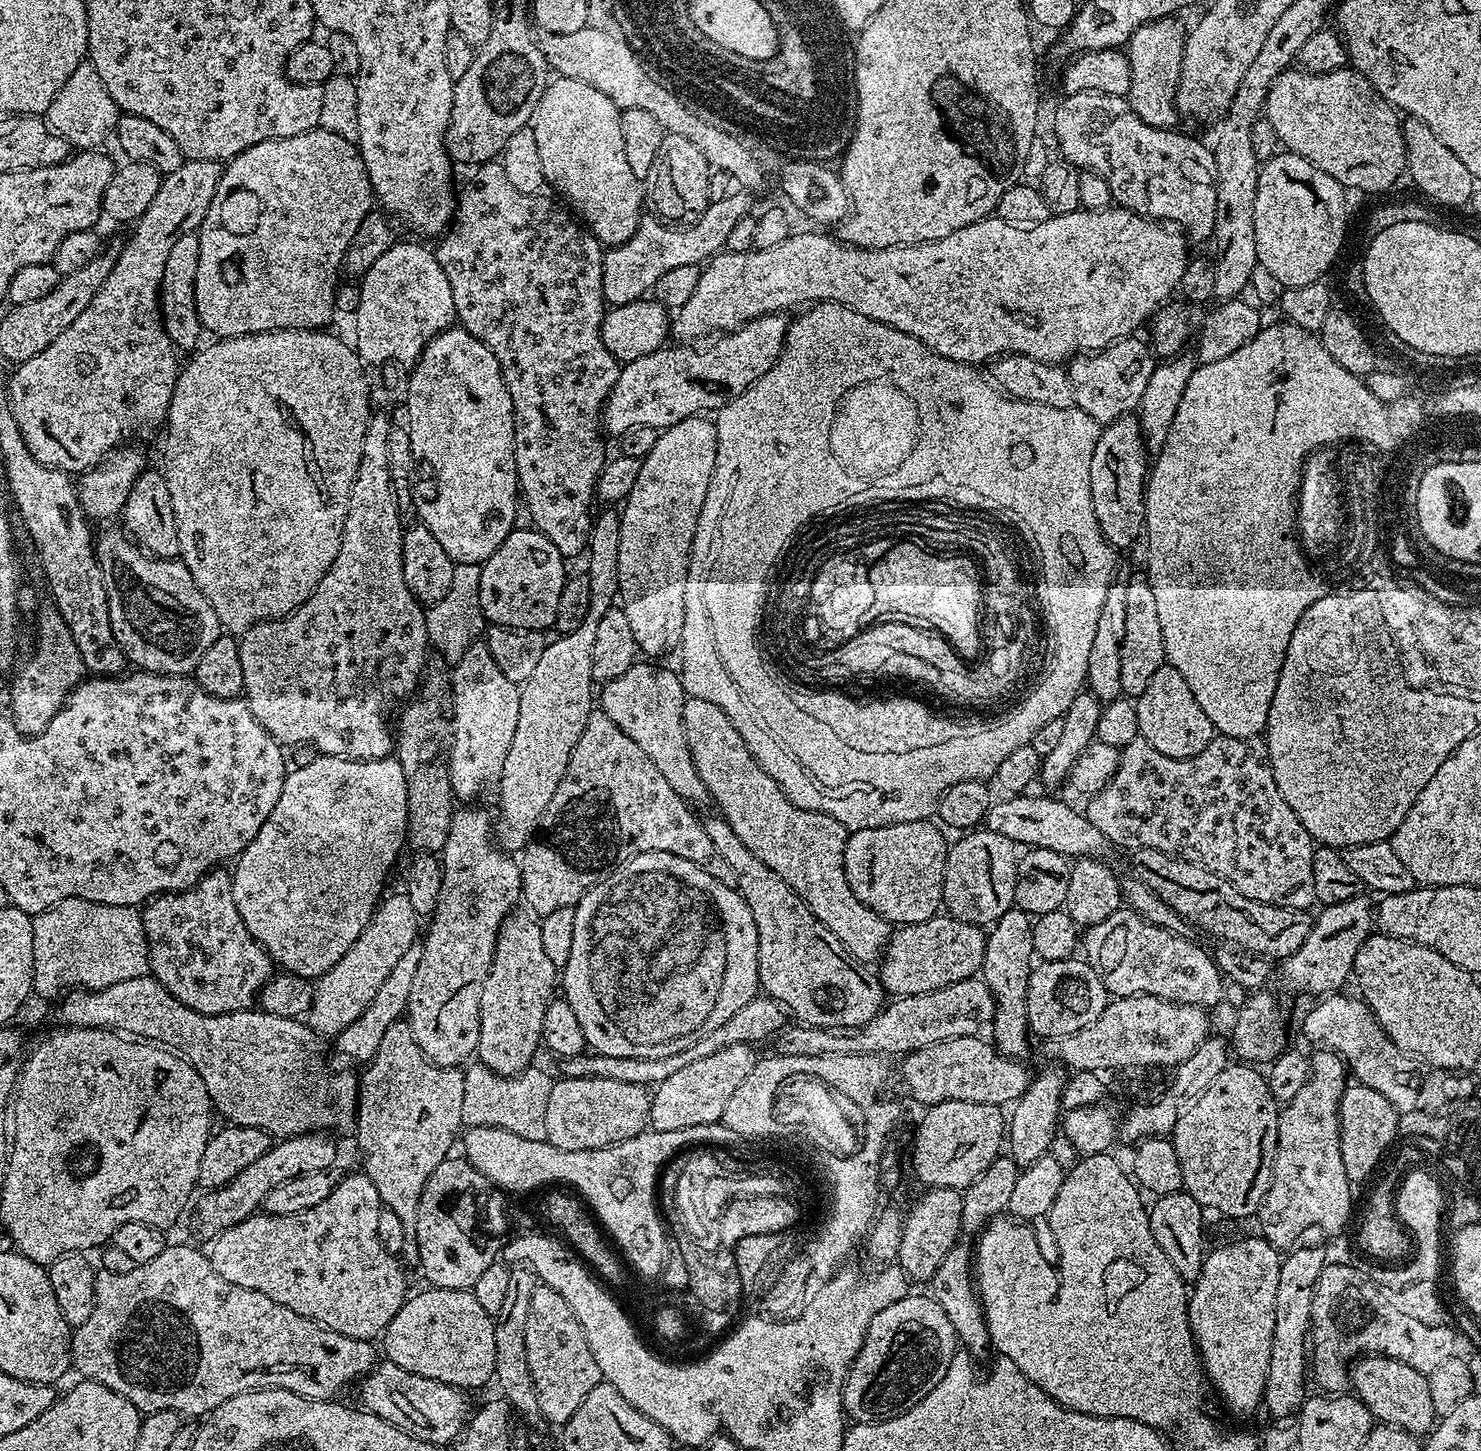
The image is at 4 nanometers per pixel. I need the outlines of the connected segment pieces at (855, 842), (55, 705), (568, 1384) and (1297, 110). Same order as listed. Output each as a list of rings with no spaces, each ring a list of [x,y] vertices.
[[[931,819],[898,822],[858,830],[848,837],[844,851],[846,882],[850,882],[854,898],[870,906],[870,910],[877,912],[889,925],[926,922],[941,911],[950,844],[944,841],[945,833],[932,823]]]
[[[55,607],[48,609],[40,616],[40,625],[36,628],[36,645],[28,657],[19,661],[12,680],[12,709],[10,715],[23,732],[43,732],[44,727],[64,707],[66,698],[85,679],[86,669],[78,646],[66,626],[66,622]]]
[[[540,1284],[534,1290],[534,1298],[530,1298],[530,1322],[526,1322],[526,1360],[530,1362],[530,1378],[534,1378],[534,1390],[538,1394],[541,1417],[556,1426],[563,1426],[582,1406],[586,1394],[594,1390],[594,1386],[602,1383],[598,1370],[598,1362],[586,1342],[586,1334],[572,1313],[572,1308],[562,1298],[562,1294],[555,1292],[549,1284]]]
[[[1351,66],[1338,68],[1333,72],[1292,71],[1293,70],[1283,71],[1277,79],[1273,81],[1272,85],[1269,86],[1269,94],[1268,97],[1265,98],[1262,111],[1263,115],[1270,122],[1270,126],[1274,126],[1274,134],[1276,135],[1277,141],[1279,141],[1287,151],[1298,154],[1310,162],[1314,162],[1314,166],[1318,166],[1318,170],[1326,170],[1326,174],[1330,174],[1330,178],[1334,178],[1346,190],[1357,188],[1360,192],[1384,192],[1400,175],[1402,177],[1405,175],[1408,159],[1406,158],[1406,146],[1404,145],[1404,129],[1402,127],[1401,113],[1393,108],[1387,100],[1383,100],[1383,98],[1378,95],[1371,80],[1367,80],[1361,72],[1357,72],[1356,69]]]

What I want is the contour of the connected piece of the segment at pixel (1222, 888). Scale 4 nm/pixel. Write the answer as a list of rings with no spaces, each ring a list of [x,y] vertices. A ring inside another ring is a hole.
[[[1137,848],[1131,856],[1131,875],[1154,890],[1154,894],[1158,894],[1158,898],[1193,929],[1201,928],[1206,935],[1220,940],[1216,942],[1223,942],[1242,952],[1251,952],[1254,956],[1263,956],[1272,962],[1283,962],[1300,949],[1302,942],[1306,942],[1306,934],[1310,934],[1314,919],[1311,911],[1251,900],[1225,876],[1153,848]]]

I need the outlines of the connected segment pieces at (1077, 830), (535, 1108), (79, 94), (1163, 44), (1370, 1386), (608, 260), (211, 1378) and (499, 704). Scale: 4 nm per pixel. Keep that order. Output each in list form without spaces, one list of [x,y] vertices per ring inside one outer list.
[[[1012,794],[1008,800],[997,799],[988,811],[986,828],[1010,838],[1017,846],[1029,849],[1045,848],[1060,852],[1069,858],[1096,858],[1106,848],[1102,830],[1088,820],[1083,811],[1071,808],[1064,800],[1052,796],[1032,796],[1033,794]]]
[[[469,1063],[463,1069],[466,1087],[462,1098],[462,1118],[465,1125],[485,1124],[510,1130],[522,1138],[547,1140],[546,1102],[550,1102],[554,1076],[536,1067],[529,1066],[514,1076],[500,1076],[485,1064]]]
[[[90,62],[82,63],[70,78],[66,78],[66,86],[58,90],[54,102],[50,102],[46,119],[52,131],[63,136],[69,145],[80,150],[88,150],[100,146],[104,139],[111,137],[116,130],[116,123],[121,118],[120,107],[110,98],[110,90],[102,86],[102,78],[98,78],[98,70]]]
[[[1165,18],[1143,24],[1141,28],[1134,30],[1126,45],[1126,55],[1130,64],[1130,90],[1126,99],[1134,110],[1134,114],[1138,114],[1138,118],[1142,118],[1142,122],[1159,128],[1175,129],[1177,127],[1176,87],[1180,81],[1180,67],[1182,66],[1186,35],[1185,25],[1180,25],[1178,21],[1179,19],[1176,18]]]
[[[1365,1356],[1355,1363],[1351,1371],[1355,1395],[1371,1410],[1373,1417],[1391,1428],[1405,1428],[1413,1434],[1427,1434],[1432,1431],[1438,1417],[1434,1402],[1430,1400],[1428,1377],[1389,1356]]]
[[[737,190],[729,198],[713,200],[695,223],[688,225],[673,225],[655,215],[643,215],[635,233],[626,243],[613,245],[605,251],[605,301],[613,307],[629,304],[645,297],[667,271],[679,266],[701,265],[710,260],[724,248],[726,239],[738,221],[753,213],[753,196],[751,191]]]
[[[169,1243],[162,1250],[162,1254],[158,1254],[158,1258],[150,1258],[150,1262],[137,1264],[134,1270],[130,1270],[126,1274],[97,1271],[94,1310],[90,1314],[90,1318],[86,1318],[86,1322],[75,1325],[72,1334],[71,1367],[75,1371],[77,1368],[83,1379],[105,1384],[110,1390],[122,1394],[141,1414],[170,1410],[179,1412],[184,1418],[207,1417],[208,1413],[214,1411],[218,1406],[222,1406],[230,1398],[243,1392],[255,1392],[257,1388],[285,1388],[311,1400],[336,1400],[339,1392],[347,1384],[355,1385],[372,1369],[377,1360],[378,1348],[373,1341],[338,1334],[338,1330],[330,1330],[316,1320],[306,1318],[302,1314],[294,1314],[294,1310],[290,1310],[290,1306],[282,1306],[282,1302],[274,1302],[274,1298],[266,1298],[266,1294],[262,1294],[258,1290],[250,1290],[246,1286],[234,1286],[234,1282],[226,1282],[226,1278],[222,1278],[222,1274],[218,1274],[218,1270],[214,1270],[211,1259],[205,1253],[203,1256],[198,1249],[191,1248],[188,1244]]]
[[[473,642],[455,661],[451,669],[450,679],[452,681],[452,695],[454,697],[454,734],[452,735],[452,746],[448,750],[449,778],[452,783],[455,799],[460,802],[472,802],[476,795],[495,781],[500,775],[506,750],[510,750],[510,741],[514,739],[514,730],[518,727],[518,702],[520,701],[519,687],[498,670],[498,662],[494,660],[494,654],[490,654],[487,643]]]

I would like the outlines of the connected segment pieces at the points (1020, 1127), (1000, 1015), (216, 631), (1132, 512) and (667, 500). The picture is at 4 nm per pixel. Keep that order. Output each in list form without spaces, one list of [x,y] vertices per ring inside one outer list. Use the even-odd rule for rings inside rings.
[[[1044,1066],[1048,1068],[1044,1068],[1041,1070],[1040,1073],[1033,1075],[1031,1077],[1031,1084],[1025,1093],[1022,1094],[1021,1097],[1018,1097],[1015,1100],[1015,1103],[1011,1105],[1010,1110],[1012,1110],[1012,1116],[1010,1112],[1010,1119],[1007,1121],[1006,1124],[1006,1148],[1007,1151],[1010,1153],[1013,1160],[1016,1161],[1017,1165],[1023,1166],[1026,1164],[1034,1163],[1038,1158],[1042,1158],[1043,1156],[1049,1155],[1050,1149],[1052,1147],[1052,1143],[1054,1142],[1054,1138],[1058,1135],[1058,1125],[1061,1123],[1062,1120],[1062,1094],[1064,1093],[1064,1081],[1066,1079],[1066,1072],[1063,1067],[1060,1066]]]
[[[1013,907],[1002,916],[991,927],[985,937],[987,942],[986,950],[983,954],[983,966],[980,971],[981,979],[990,986],[991,994],[995,999],[996,1010],[990,1025],[991,1043],[995,1045],[997,1051],[1004,1056],[1011,1058],[1024,1058],[1028,1052],[1028,1036],[1030,1029],[1028,1026],[1028,986],[1029,974],[1034,967],[1035,952],[1033,950],[1033,930],[1032,920],[1028,913]]]
[[[123,527],[108,528],[104,533],[99,533],[98,539],[95,541],[96,560],[100,563],[102,570],[102,578],[106,586],[106,598],[108,599],[108,609],[110,610],[110,626],[112,627],[111,639],[124,651],[125,657],[129,661],[132,660],[137,669],[146,672],[161,672],[167,676],[186,676],[195,673],[198,661],[202,659],[202,654],[206,654],[207,648],[222,635],[220,627],[220,619],[218,614],[214,614],[214,606],[210,606],[210,602],[206,598],[206,594],[202,594],[202,590],[198,590],[198,582],[194,582],[194,578],[190,574],[190,570],[184,561],[179,558],[157,558],[149,554],[136,540],[126,535]]]
[[[1129,414],[1118,418],[1113,424],[1101,427],[1100,437],[1094,446],[1094,458],[1090,458],[1090,498],[1094,502],[1094,514],[1098,518],[1098,526],[1102,534],[1113,548],[1123,550],[1136,539],[1141,539],[1144,527],[1144,493],[1150,471],[1150,452],[1146,447],[1146,438],[1140,429],[1139,419]]]
[[[701,414],[691,416],[674,426],[663,429],[660,432],[658,442],[654,442],[654,450],[646,454],[640,462],[638,479],[630,490],[627,500],[623,501],[622,511],[620,512],[620,525],[622,526],[622,542],[618,542],[618,586],[620,594],[619,603],[622,605],[626,619],[630,621],[630,630],[634,630],[634,642],[645,657],[660,658],[663,652],[675,653],[682,642],[682,626],[686,626],[686,578],[688,577],[688,563],[692,557],[692,543],[696,537],[696,527],[698,518],[702,514],[702,506],[706,502],[706,490],[710,490],[710,478],[714,474],[714,462],[716,461],[716,451],[718,450],[718,430],[716,429],[715,419]]]

